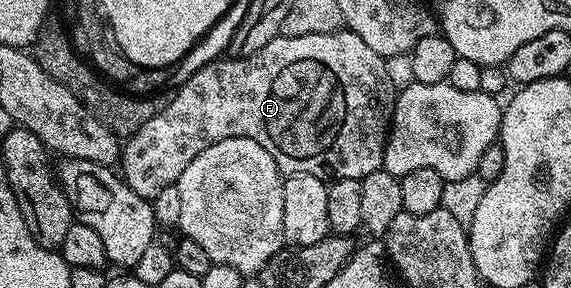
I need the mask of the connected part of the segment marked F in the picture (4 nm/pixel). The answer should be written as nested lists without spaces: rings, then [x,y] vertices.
[[[342,27],[329,34],[303,34],[294,35],[292,38],[278,36],[269,43],[265,43],[265,47],[261,47],[261,51],[253,51],[253,55],[248,57],[227,55],[224,58],[224,61],[211,61],[208,65],[201,66],[179,90],[174,90],[171,93],[171,101],[162,111],[153,115],[153,119],[149,119],[149,123],[145,123],[136,133],[126,138],[125,144],[122,146],[121,166],[123,165],[123,169],[121,168],[121,176],[130,189],[137,191],[137,195],[148,199],[161,195],[161,191],[165,191],[165,187],[176,184],[182,172],[189,166],[189,163],[192,163],[193,159],[197,158],[197,155],[200,155],[201,151],[205,151],[207,147],[211,147],[215,143],[220,143],[221,140],[234,137],[253,139],[254,142],[265,147],[284,175],[308,173],[324,179],[344,177],[345,179],[362,181],[365,175],[373,175],[373,171],[383,168],[383,146],[387,144],[397,90],[389,79],[386,60],[381,55],[377,55],[377,51],[373,51],[373,47],[368,47],[361,40],[361,35]]]

